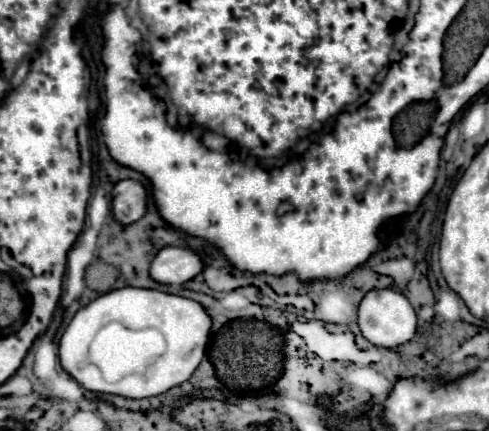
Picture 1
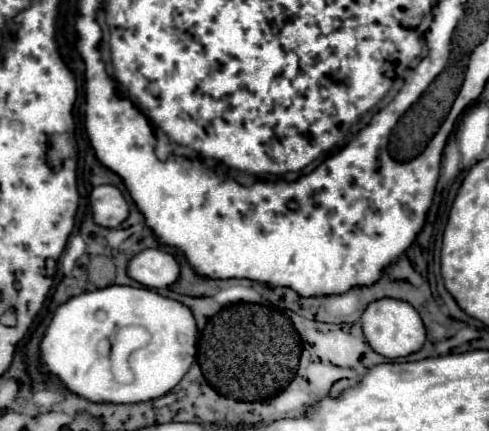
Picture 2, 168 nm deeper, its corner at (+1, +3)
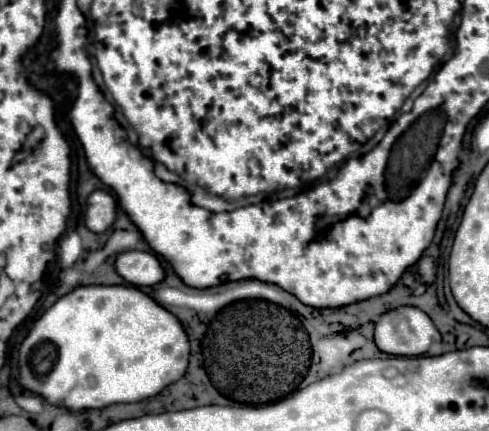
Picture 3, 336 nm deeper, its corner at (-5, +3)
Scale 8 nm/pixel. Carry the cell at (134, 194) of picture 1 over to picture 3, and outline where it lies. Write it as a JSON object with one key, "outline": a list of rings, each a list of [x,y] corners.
{"outline":[[[95,190],[87,200],[85,222],[93,232],[105,232],[117,218],[117,200],[107,190]]]}

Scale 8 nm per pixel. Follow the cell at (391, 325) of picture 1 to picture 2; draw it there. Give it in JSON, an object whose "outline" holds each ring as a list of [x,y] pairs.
{"outline":[[[383,298],[383,300],[369,304],[361,316],[361,324],[363,324],[363,334],[369,342],[369,346],[377,354],[391,358],[391,360],[419,352],[425,342],[425,326],[421,322],[421,316],[409,302],[403,302],[403,300]]]}

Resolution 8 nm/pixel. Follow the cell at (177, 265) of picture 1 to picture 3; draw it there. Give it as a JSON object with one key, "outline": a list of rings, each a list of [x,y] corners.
{"outline":[[[129,250],[117,256],[117,272],[135,286],[155,286],[165,280],[165,270],[153,252]]]}

